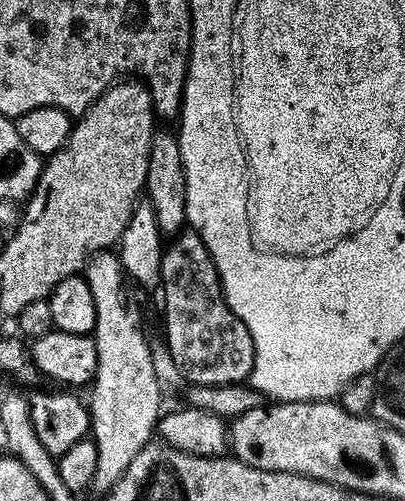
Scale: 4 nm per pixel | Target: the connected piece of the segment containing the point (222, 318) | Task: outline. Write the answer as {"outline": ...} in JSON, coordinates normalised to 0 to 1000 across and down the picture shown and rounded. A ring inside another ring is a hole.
{"outline":[[[474,455],[449,459],[420,483],[427,485],[420,491],[415,485],[398,509],[398,561],[393,565],[393,579],[407,585],[407,683],[417,689],[420,719],[437,729],[437,739],[459,754],[459,764],[481,770],[580,770],[602,764],[612,756],[615,745],[625,741],[625,721],[630,719],[630,695],[620,679],[620,663],[610,663],[600,639],[590,639],[590,631],[580,631],[580,623],[570,623],[565,609],[531,585],[531,575],[543,573],[546,555],[536,547],[536,529],[511,495],[511,487],[501,487],[501,479],[486,467],[486,461]]]}

